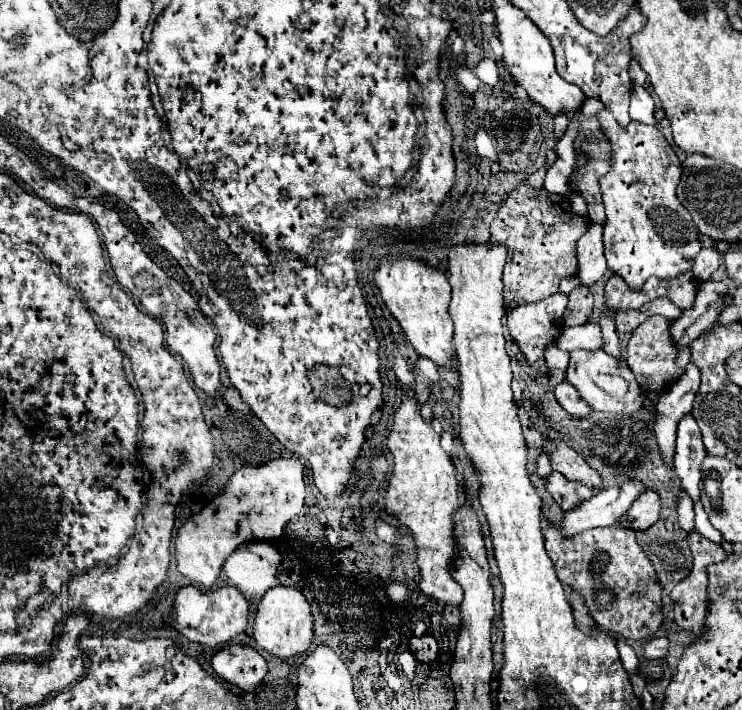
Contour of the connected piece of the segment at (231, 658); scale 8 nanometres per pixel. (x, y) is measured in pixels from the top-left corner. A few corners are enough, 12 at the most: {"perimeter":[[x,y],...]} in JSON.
{"perimeter":[[228,644],[212,656],[214,672],[248,692],[268,672],[250,646]]}

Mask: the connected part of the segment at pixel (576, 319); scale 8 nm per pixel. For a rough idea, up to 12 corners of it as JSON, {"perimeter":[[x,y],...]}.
{"perimeter":[[578,286],[568,296],[566,326],[586,324],[592,314],[592,294]]}

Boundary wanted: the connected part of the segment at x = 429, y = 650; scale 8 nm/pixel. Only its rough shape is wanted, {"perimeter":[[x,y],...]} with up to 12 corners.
{"perimeter":[[428,634],[408,640],[408,650],[418,662],[438,658],[438,642]]}

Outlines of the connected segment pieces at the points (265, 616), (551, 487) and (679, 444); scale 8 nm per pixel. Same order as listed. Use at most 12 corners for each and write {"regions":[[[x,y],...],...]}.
{"regions":[[[270,588],[252,638],[274,656],[306,652],[314,618],[304,594]],[[550,472],[544,486],[562,510],[580,504],[590,488]],[[696,420],[678,422],[676,474],[700,500],[700,460],[706,456]]]}

